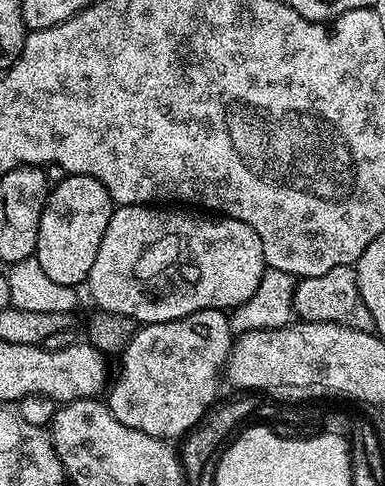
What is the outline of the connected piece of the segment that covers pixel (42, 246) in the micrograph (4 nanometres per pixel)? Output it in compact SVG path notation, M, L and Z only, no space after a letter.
M70 173L50 188L49 198L43 207L43 219L39 219L35 254L48 278L74 287L80 286L80 281L81 284L88 282L91 263L95 263L95 255L99 255L99 243L103 243L114 208L107 187L103 187L99 179L82 173Z

